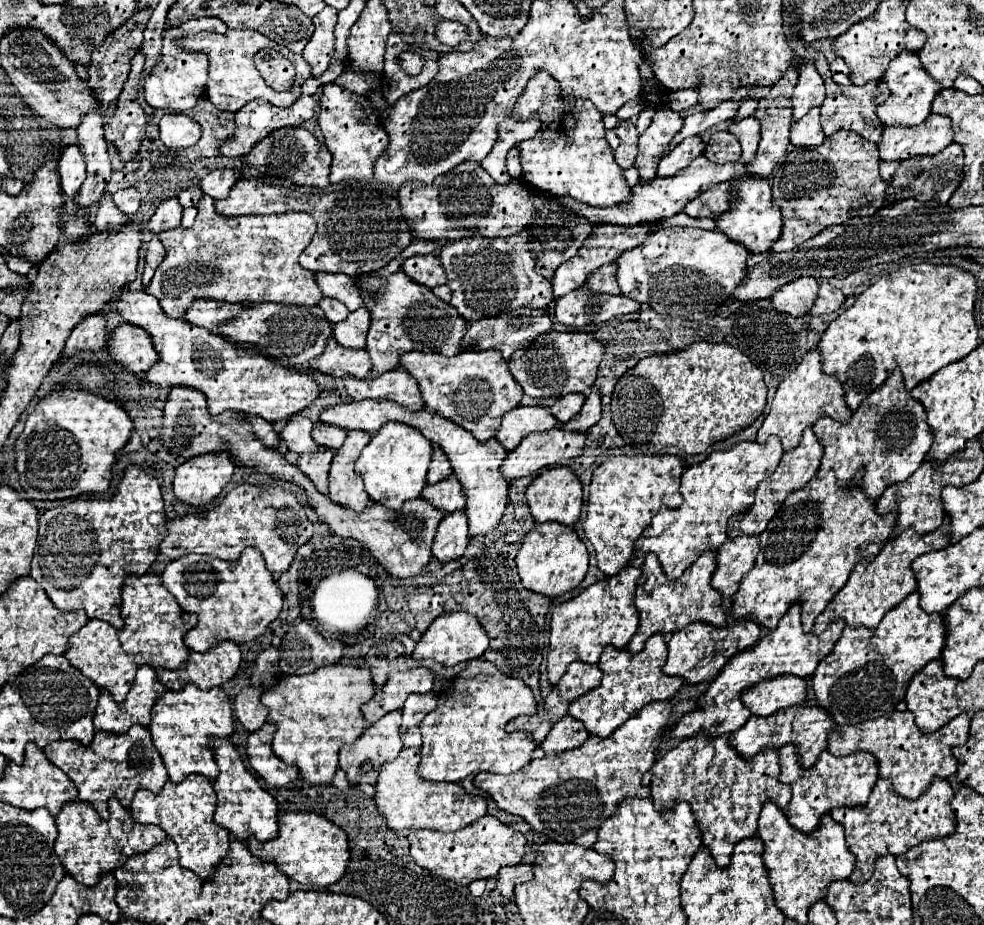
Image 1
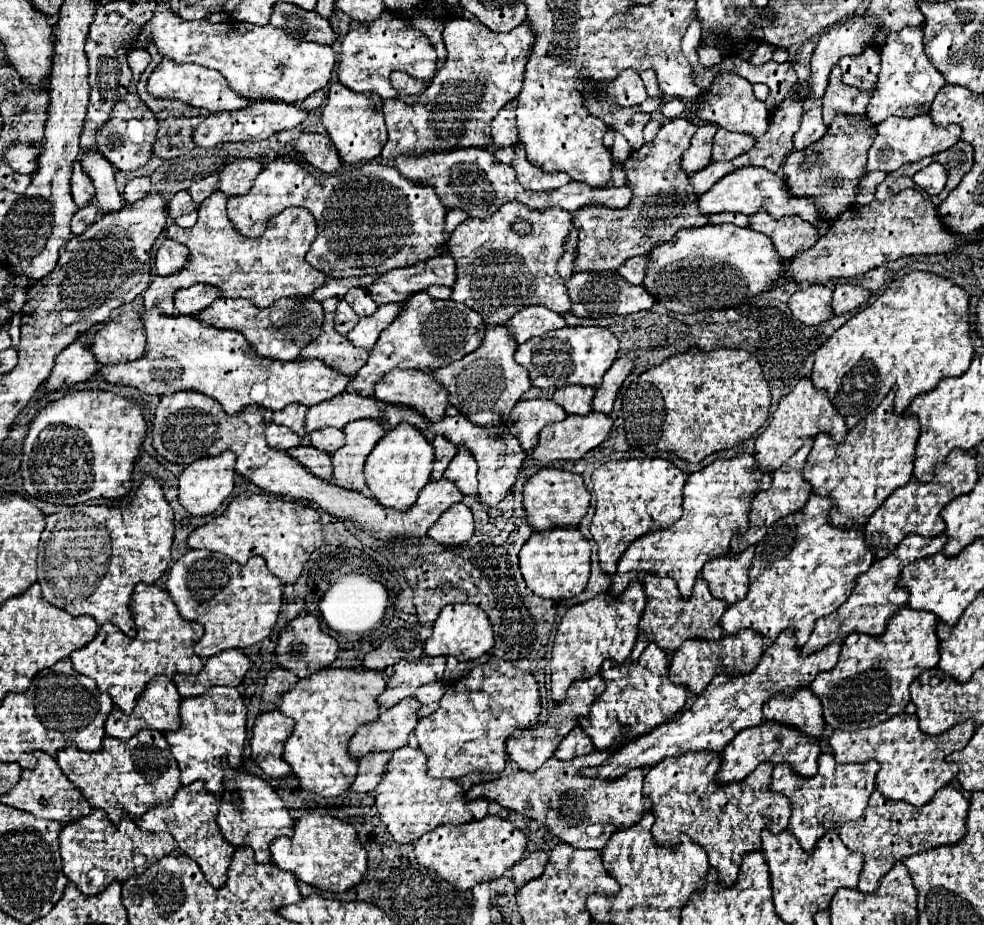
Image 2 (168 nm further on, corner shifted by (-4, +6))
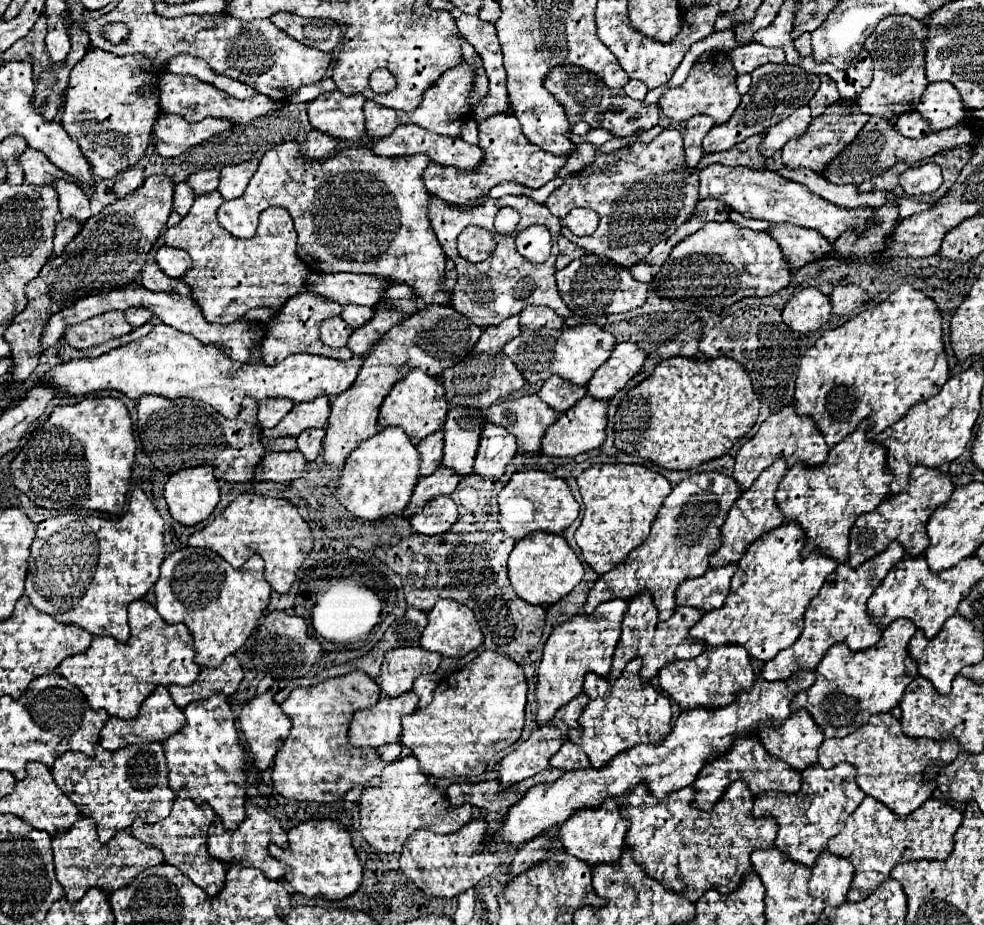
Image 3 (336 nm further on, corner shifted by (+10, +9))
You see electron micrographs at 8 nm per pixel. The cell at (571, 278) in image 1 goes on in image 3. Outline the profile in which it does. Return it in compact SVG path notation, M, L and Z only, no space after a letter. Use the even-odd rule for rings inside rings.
M668 127L650 143L638 143L616 149L608 155L596 155L594 163L582 169L582 177L570 179L548 197L546 207L558 219L564 219L574 207L596 211L600 223L592 235L578 237L568 227L562 227L562 235L590 255L608 257L614 263L628 267L632 261L640 261L656 241L674 235L696 209L698 173L684 165L682 153L682 133Z

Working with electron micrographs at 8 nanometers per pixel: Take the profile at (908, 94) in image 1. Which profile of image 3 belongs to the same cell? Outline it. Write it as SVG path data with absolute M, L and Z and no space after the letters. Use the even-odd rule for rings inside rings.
M892 15L892 17L884 17L878 23L878 27L874 29L874 33L868 37L868 41L864 45L872 53L872 59L876 61L876 65L874 65L872 83L858 97L858 105L860 105L862 113L878 115L878 117L884 117L884 119L892 119L896 115L902 115L902 113L908 113L908 111L916 109L922 93L928 87L926 69L924 69L924 45L922 45L922 41L924 41L924 25L922 25L922 21L918 21L914 17Z

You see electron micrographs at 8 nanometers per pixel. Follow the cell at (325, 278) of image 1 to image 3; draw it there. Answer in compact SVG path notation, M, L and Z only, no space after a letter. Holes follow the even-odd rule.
M346 303L346 305L342 305L340 317L342 317L350 327L356 327L356 325L364 325L364 321L368 321L368 317L372 317L372 313L374 313L372 307Z

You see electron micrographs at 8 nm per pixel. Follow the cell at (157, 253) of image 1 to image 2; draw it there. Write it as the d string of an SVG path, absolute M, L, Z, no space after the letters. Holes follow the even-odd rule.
M166 240L158 254L156 254L156 272L158 276L170 276L174 272L180 272L182 268L186 268L190 250L174 240Z

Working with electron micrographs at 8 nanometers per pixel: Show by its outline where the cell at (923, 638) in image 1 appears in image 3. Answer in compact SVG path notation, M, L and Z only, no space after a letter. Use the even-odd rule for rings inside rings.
M896 619L884 629L882 639L864 651L852 651L844 643L832 645L816 667L814 685L798 693L790 709L806 709L826 737L844 737L872 715L888 713L900 703L906 685L918 675L918 663L908 655L908 641L914 633L916 625L910 619Z

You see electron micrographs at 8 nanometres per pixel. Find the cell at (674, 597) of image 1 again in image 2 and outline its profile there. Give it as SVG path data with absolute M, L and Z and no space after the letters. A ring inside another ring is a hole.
M648 574L644 578L644 592L646 592L648 602L646 602L646 608L644 608L640 624L638 624L638 640L630 654L630 662L636 662L650 642L656 642L658 648L662 648L666 654L672 654L686 640L694 640L694 638L720 640L724 636L718 622L720 622L722 614L726 612L728 604L710 594L704 578L696 580L696 584L692 588L692 596L688 600L684 600L680 596L672 578L660 578L654 574Z

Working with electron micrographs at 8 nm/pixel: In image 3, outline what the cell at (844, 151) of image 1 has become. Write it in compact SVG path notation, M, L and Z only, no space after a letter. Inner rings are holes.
M838 101L838 103L830 105L820 117L816 117L810 123L810 127L804 131L804 135L788 141L782 147L782 165L788 169L800 169L800 167L812 169L814 173L822 175L826 171L826 167L830 165L830 161L834 157L838 157L844 151L844 147L854 141L854 137L866 125L866 121L868 121L868 115L860 113L856 101Z

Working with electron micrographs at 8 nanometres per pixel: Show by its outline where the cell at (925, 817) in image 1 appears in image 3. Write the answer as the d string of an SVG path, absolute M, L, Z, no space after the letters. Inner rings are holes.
M864 797L860 807L846 819L844 829L828 841L830 853L846 857L854 865L848 901L868 897L880 881L888 879L890 869L898 863L916 859L946 859L954 849L954 833L960 827L960 821L962 813L940 799L926 799L916 811L902 819L874 797Z

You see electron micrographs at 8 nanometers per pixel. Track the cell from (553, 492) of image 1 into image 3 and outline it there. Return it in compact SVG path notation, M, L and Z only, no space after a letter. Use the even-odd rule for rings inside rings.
M520 469L500 491L498 509L500 509L498 519L502 523L502 531L512 539L520 541L532 531L548 531L548 533L564 531L578 517L580 505L576 503L564 479L558 479L552 473L538 469Z

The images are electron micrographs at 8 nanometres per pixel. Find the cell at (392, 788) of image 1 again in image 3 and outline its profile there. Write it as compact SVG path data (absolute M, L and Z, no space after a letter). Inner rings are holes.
M414 755L400 757L388 763L382 771L382 783L378 787L366 787L360 797L360 833L374 849L382 853L398 851L416 829L454 833L470 819L472 805L460 805L456 809L450 809L448 797L442 795L424 773L420 773Z

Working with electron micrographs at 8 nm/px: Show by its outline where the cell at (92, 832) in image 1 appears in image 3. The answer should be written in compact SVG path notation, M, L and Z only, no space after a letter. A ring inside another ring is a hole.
M80 817L68 831L52 839L54 867L58 883L64 887L64 895L70 903L80 901L80 897L90 887L100 887L102 891L114 891L132 883L132 879L146 867L164 863L164 853L152 845L146 845L132 837L128 831L118 831L106 845L98 841L96 823L92 817Z

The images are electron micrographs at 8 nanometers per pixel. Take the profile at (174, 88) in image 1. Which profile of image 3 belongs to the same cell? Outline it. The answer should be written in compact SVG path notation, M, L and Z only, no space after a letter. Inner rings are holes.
M164 71L160 77L160 107L162 107L162 111L178 113L188 121L202 121L204 117L210 115L210 117L226 117L226 119L232 119L238 123L246 123L246 121L252 121L254 117L262 117L262 115L270 113L274 107L274 101L264 95L256 95L248 101L240 101L240 99L234 99L228 93L216 89L212 83L200 81L198 77L174 75L170 71Z

